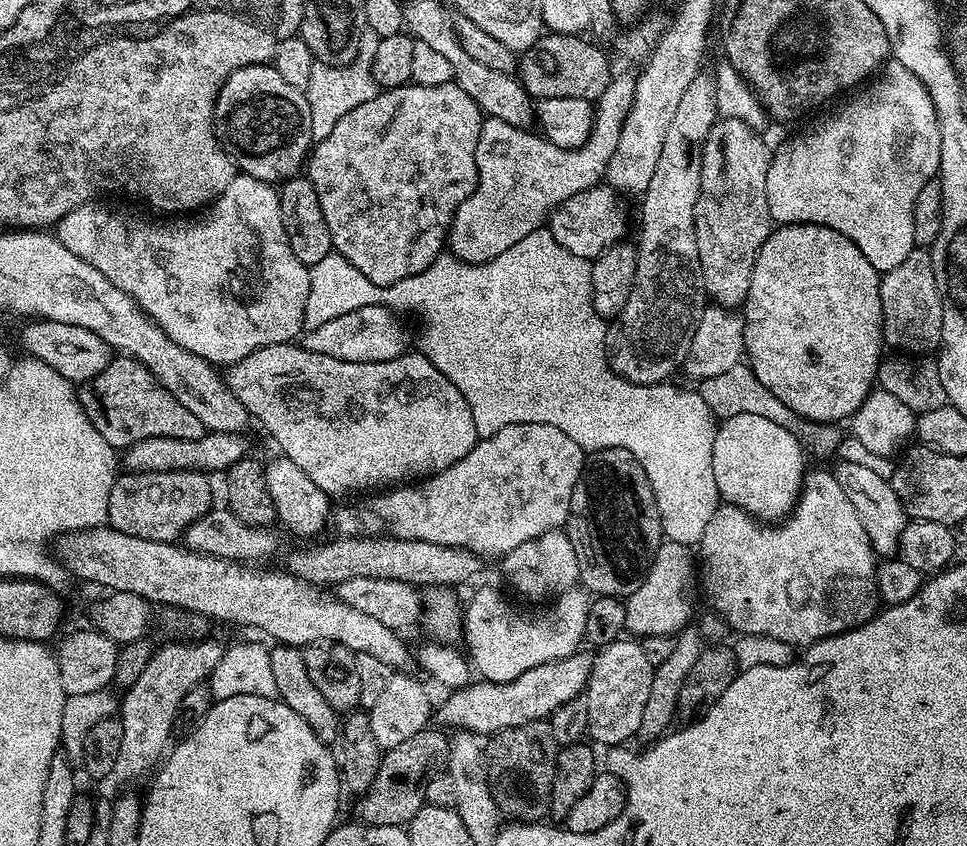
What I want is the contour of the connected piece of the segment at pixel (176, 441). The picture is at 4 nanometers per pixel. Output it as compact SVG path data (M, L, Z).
M205 431L202 438L146 438L135 440L123 453L122 460L130 472L169 472L194 470L205 474L227 473L237 462L249 455L247 435L238 432Z

